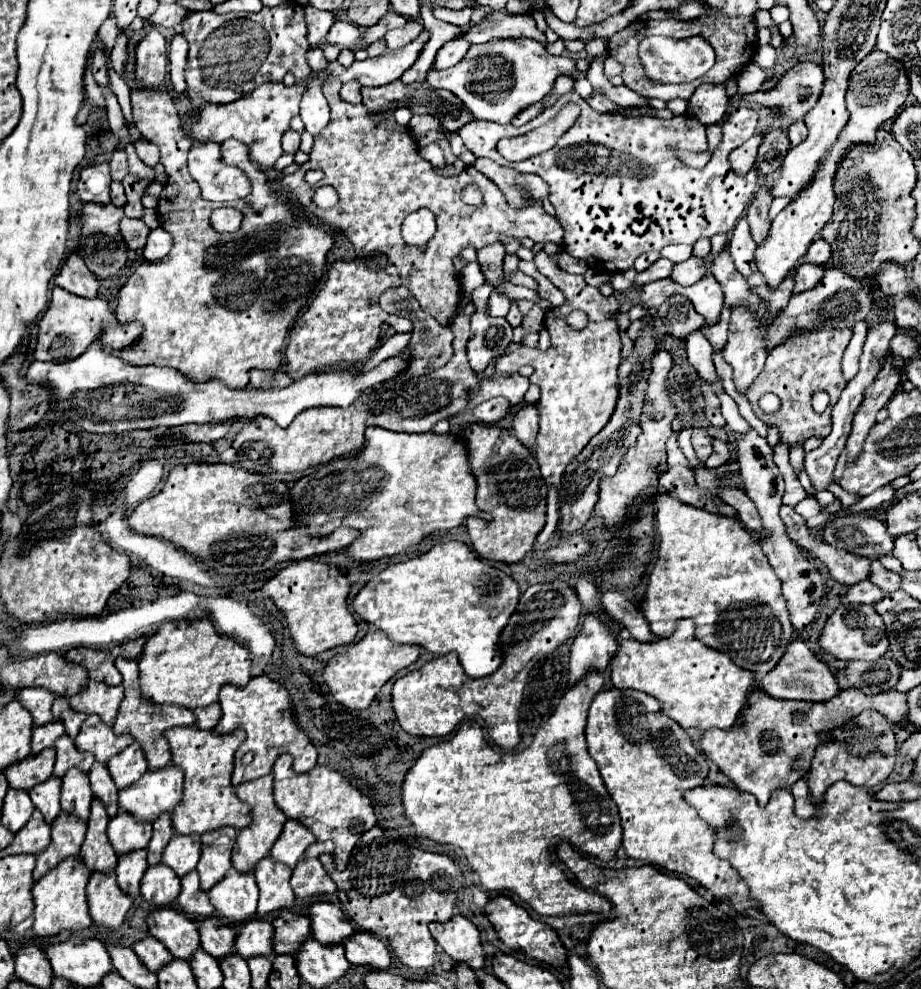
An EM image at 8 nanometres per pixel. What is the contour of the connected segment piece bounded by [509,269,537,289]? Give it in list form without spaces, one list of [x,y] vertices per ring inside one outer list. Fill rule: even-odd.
[[[519,269],[509,277],[509,281],[511,281],[511,283],[517,283],[517,285],[525,285],[525,287],[529,287],[529,289],[537,289],[537,283],[535,283],[529,275],[525,275],[523,271],[519,271]]]

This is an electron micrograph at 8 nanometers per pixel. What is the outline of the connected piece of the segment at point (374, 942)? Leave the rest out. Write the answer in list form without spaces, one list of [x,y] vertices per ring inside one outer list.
[[[355,931],[353,935],[345,937],[341,941],[345,947],[345,957],[349,957],[349,963],[353,965],[365,965],[369,969],[387,969],[391,965],[391,955],[387,947],[373,935],[365,931]]]

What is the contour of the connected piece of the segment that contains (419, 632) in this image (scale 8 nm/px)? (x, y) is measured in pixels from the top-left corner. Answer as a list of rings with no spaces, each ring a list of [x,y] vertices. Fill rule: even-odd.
[[[447,541],[415,559],[391,565],[379,583],[367,583],[359,591],[351,607],[361,619],[385,631],[391,641],[413,643],[435,655],[455,651],[465,673],[481,679],[503,663],[499,637],[519,595],[517,583],[507,573],[479,559],[465,543]]]

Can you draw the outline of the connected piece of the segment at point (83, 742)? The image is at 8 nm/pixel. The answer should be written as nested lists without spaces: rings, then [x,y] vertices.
[[[89,715],[81,725],[75,745],[79,751],[91,751],[95,761],[107,763],[115,753],[121,753],[127,745],[133,743],[131,735],[115,735],[113,725],[103,723],[97,715]]]

